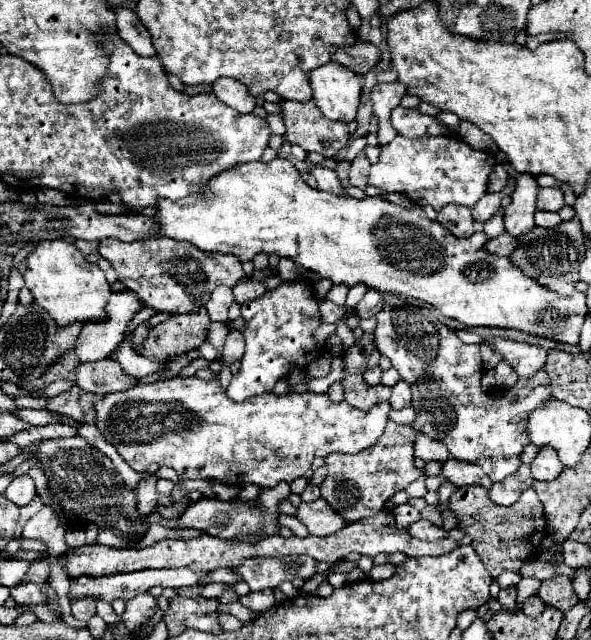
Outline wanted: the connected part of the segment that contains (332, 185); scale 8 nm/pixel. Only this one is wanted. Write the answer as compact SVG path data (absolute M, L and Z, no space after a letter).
M313 166L309 170L309 174L315 176L317 180L317 188L323 190L323 192L333 192L333 194L343 194L343 188L337 180L337 174L329 168L323 168L323 166Z

